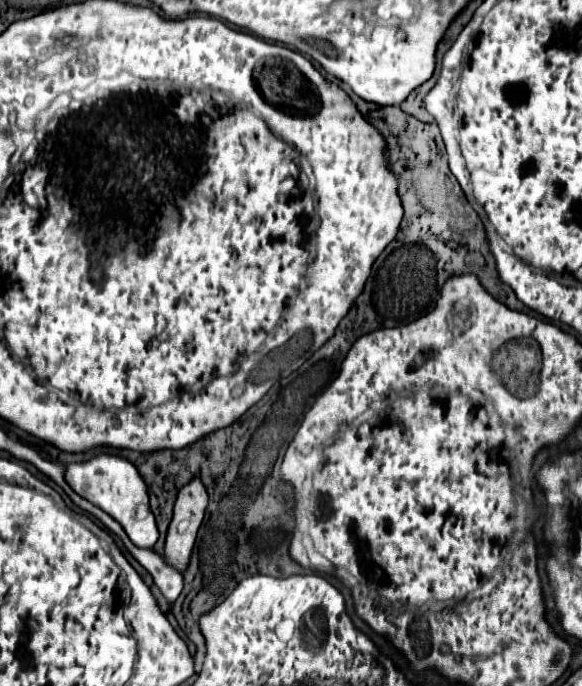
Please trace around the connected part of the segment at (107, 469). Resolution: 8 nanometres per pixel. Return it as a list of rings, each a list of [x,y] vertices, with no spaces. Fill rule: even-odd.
[[[101,453],[91,461],[85,463],[73,463],[67,465],[67,475],[65,475],[67,483],[71,485],[71,489],[85,497],[89,503],[97,505],[99,509],[103,509],[105,513],[109,513],[115,521],[121,521],[121,527],[125,529],[125,533],[129,535],[129,539],[137,545],[137,547],[153,547],[159,539],[159,531],[157,531],[157,523],[155,517],[147,517],[145,523],[137,523],[135,521],[135,505],[139,503],[149,503],[149,495],[147,495],[147,485],[141,479],[139,471],[127,461],[121,459],[117,455],[107,455]]]

